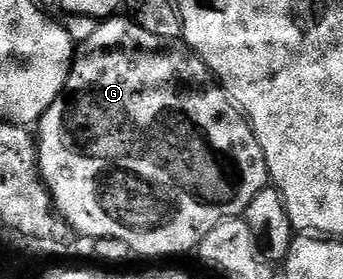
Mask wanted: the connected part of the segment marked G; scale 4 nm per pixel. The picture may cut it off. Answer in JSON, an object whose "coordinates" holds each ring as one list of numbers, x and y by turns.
{"coordinates":[[112,16,100,21,97,32,89,40,78,43,75,57,71,60,71,71,62,92,43,113,37,123,37,145,39,148,39,176,46,184,51,200,63,219,70,224,80,239,116,238,129,244,132,255,144,254,147,258,163,258,166,254,187,254,194,251,221,224,223,218,240,217,257,196,268,185,269,175,265,164,265,152,253,132,247,115,232,102,226,90,219,85,211,69,197,57,195,51,182,40,153,36,145,32,127,16]]}

